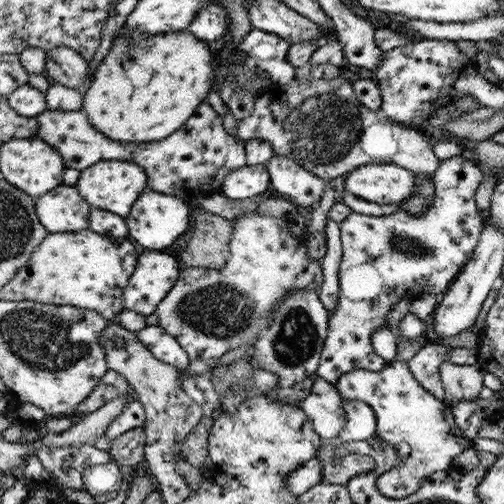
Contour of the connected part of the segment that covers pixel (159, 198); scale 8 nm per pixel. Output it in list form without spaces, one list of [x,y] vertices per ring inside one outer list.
[[[147,187],[144,188],[144,196],[140,196],[140,200],[136,200],[136,208],[132,207],[132,216],[126,216],[125,221],[129,230],[129,238],[140,250],[162,251],[162,249],[172,246],[188,230],[190,208],[180,197],[156,192]]]

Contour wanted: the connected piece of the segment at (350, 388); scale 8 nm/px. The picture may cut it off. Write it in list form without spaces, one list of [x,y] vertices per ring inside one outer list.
[[[393,361],[380,371],[356,369],[343,375],[334,386],[342,399],[358,399],[375,410],[377,435],[394,445],[399,453],[399,462],[396,463],[396,467],[379,475],[377,488],[387,498],[400,500],[411,496],[420,489],[426,476],[450,468],[452,461],[472,446],[472,440],[466,438],[457,428],[451,406],[436,399],[430,392],[426,392],[410,373],[407,362]]]

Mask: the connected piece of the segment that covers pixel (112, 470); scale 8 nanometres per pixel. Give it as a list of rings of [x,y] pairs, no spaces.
[[[116,463],[99,464],[89,466],[82,474],[82,480],[85,485],[85,492],[92,496],[120,491],[122,485],[122,473]]]

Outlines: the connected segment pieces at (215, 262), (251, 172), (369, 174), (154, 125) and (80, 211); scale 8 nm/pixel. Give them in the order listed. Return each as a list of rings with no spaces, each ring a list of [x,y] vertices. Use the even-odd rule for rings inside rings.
[[[201,212],[194,219],[194,233],[178,260],[183,267],[220,270],[230,256],[228,240],[232,221],[216,214]]]
[[[266,165],[244,166],[228,174],[219,193],[232,200],[244,200],[261,196],[270,183]]]
[[[367,164],[347,173],[344,188],[368,202],[400,204],[415,194],[414,175],[397,164]]]
[[[120,26],[112,36],[110,52],[100,62],[92,84],[83,93],[82,112],[90,124],[110,140],[126,142],[159,141],[178,131],[195,114],[206,92],[212,86],[214,68],[210,66],[210,50],[190,31],[162,32],[150,36],[134,28]]]
[[[62,183],[46,195],[38,196],[36,208],[39,220],[50,233],[90,228],[91,205],[75,186]]]

